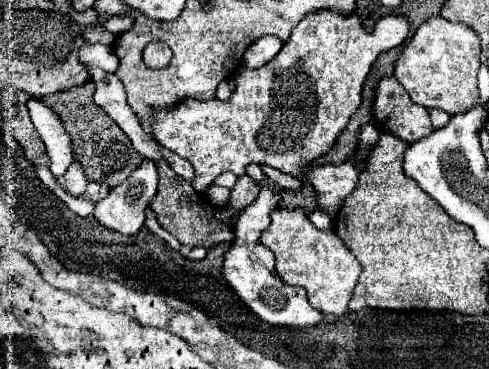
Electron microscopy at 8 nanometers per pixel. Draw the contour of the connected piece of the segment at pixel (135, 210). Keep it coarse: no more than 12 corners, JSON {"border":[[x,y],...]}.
{"border":[[155,163],[135,173],[95,205],[95,219],[135,235],[157,193]]}

